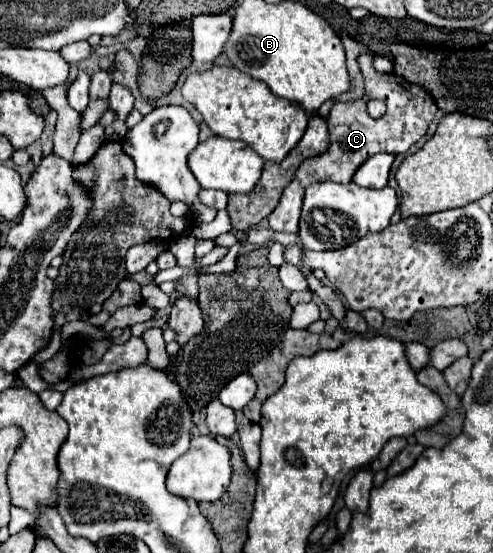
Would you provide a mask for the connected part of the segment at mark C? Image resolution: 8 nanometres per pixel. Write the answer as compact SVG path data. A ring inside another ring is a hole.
M362 52L358 58L366 94L362 100L356 102L336 102L328 116L328 132L330 132L330 146L324 154L314 156L310 160L304 160L298 168L294 180L286 186L280 204L270 214L270 228L274 230L286 230L286 232L298 232L298 220L300 220L300 206L304 200L304 190L314 182L324 180L336 180L336 182L350 182L356 174L358 166L362 166L370 156L388 152L388 154L404 154L412 144L416 144L428 130L430 122L436 116L436 104L430 94L424 94L420 86L414 86L406 82L404 78L398 78L396 74L380 74L372 66L372 52ZM368 100L384 100L388 110L382 118L374 120L366 112Z

